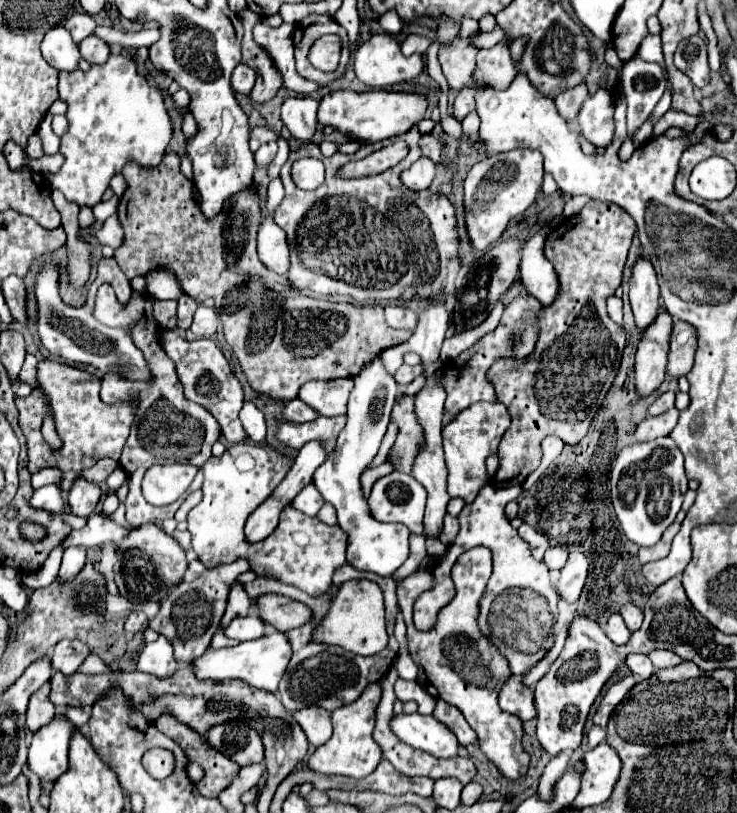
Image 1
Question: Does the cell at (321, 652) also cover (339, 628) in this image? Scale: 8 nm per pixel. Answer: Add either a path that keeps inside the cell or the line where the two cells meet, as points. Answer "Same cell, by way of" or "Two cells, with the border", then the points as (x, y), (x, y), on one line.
Two cells, with the border (314, 640), (316, 642), (328, 643), (329, 645), (339, 646), (343, 649), (346, 649), (347, 651), (352, 651), (354, 654), (363, 657), (368, 657)

